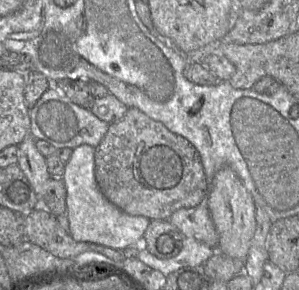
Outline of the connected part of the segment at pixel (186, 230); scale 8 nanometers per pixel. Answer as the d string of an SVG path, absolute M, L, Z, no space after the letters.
M206 203L180 208L169 219L185 237L194 237L218 250L219 235Z

